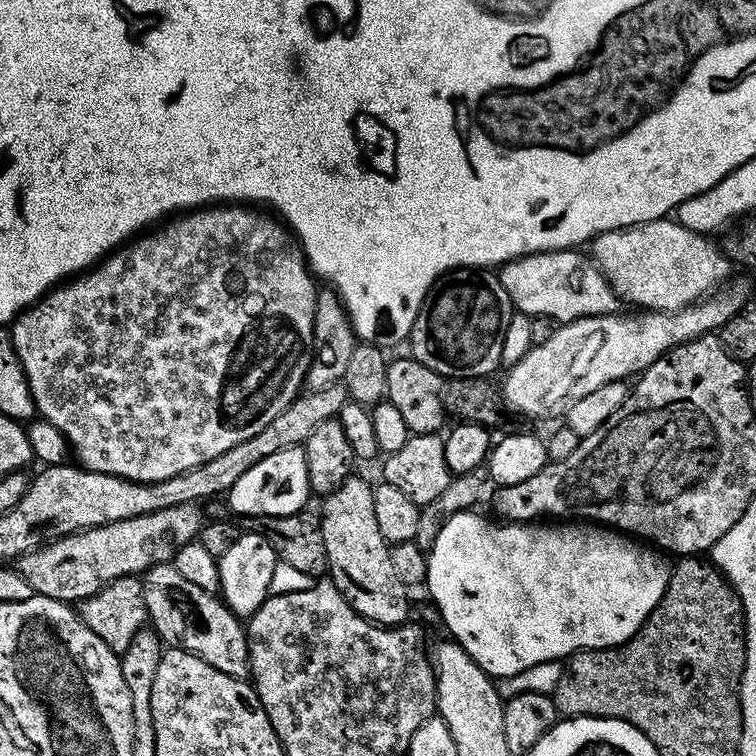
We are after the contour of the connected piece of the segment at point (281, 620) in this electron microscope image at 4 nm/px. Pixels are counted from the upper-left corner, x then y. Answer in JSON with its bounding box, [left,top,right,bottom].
[246,578,386,744]

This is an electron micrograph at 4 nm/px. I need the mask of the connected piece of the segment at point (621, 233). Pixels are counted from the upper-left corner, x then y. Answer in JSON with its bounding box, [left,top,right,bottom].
[591,218,734,312]

